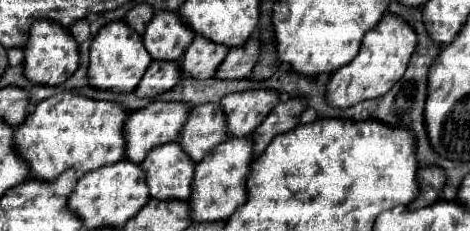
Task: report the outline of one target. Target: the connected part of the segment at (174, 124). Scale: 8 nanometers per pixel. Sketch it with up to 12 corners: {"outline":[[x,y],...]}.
{"outline":[[153,100],[125,120],[125,160],[177,142],[187,104]]}

